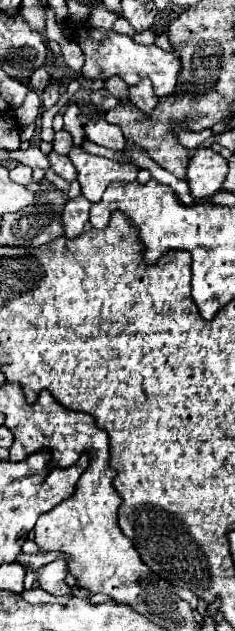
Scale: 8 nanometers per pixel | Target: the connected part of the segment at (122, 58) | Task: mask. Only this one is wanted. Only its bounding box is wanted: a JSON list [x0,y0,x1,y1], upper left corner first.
[70,27,182,97]

